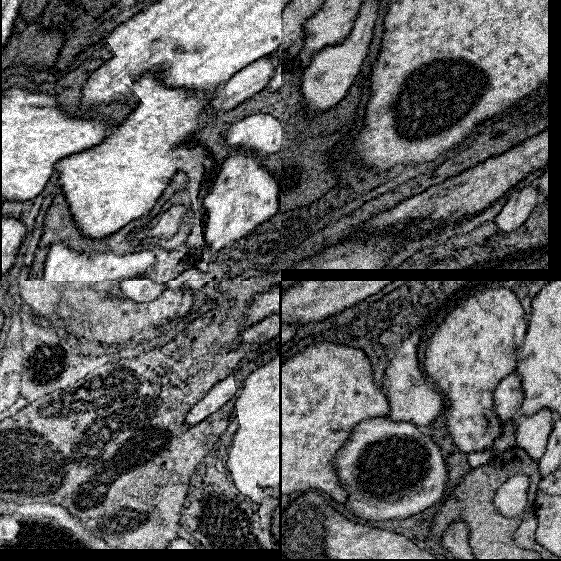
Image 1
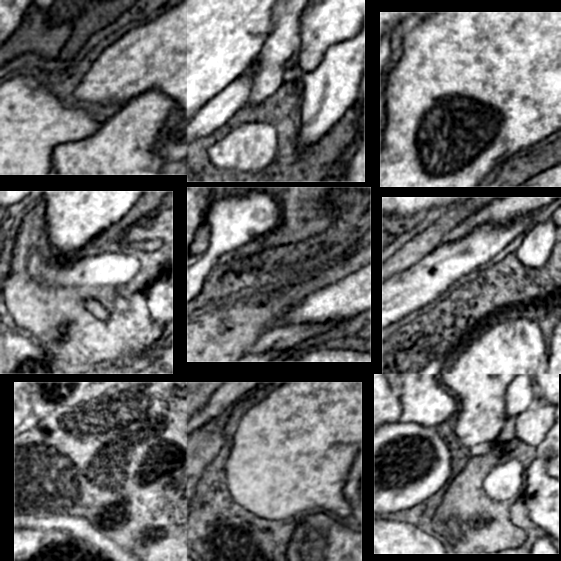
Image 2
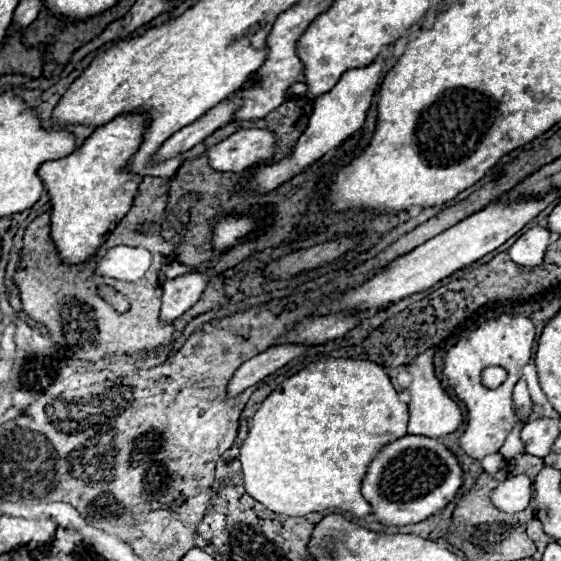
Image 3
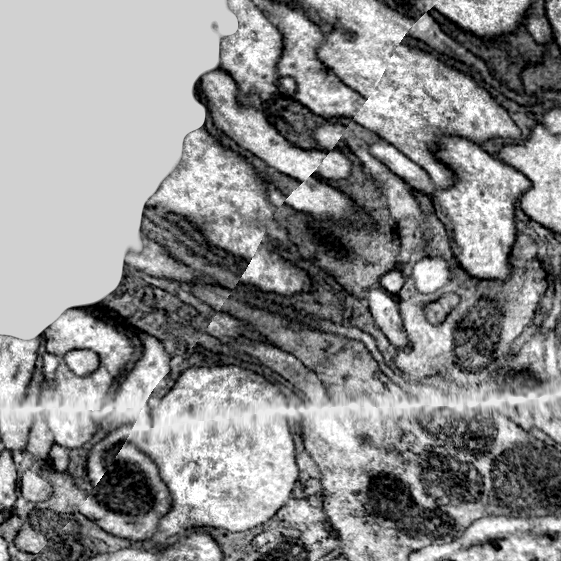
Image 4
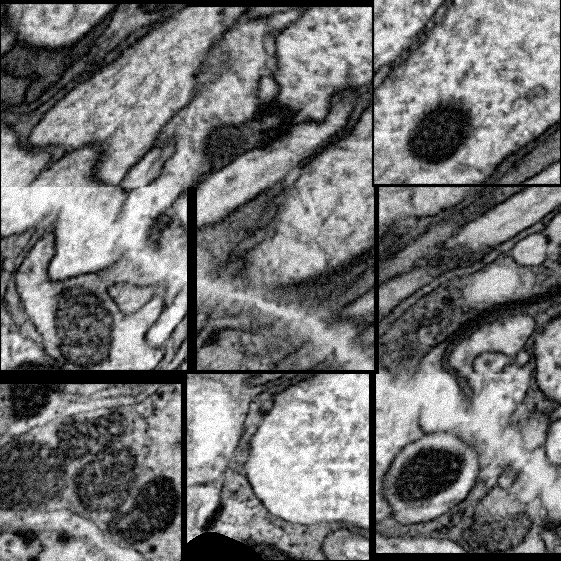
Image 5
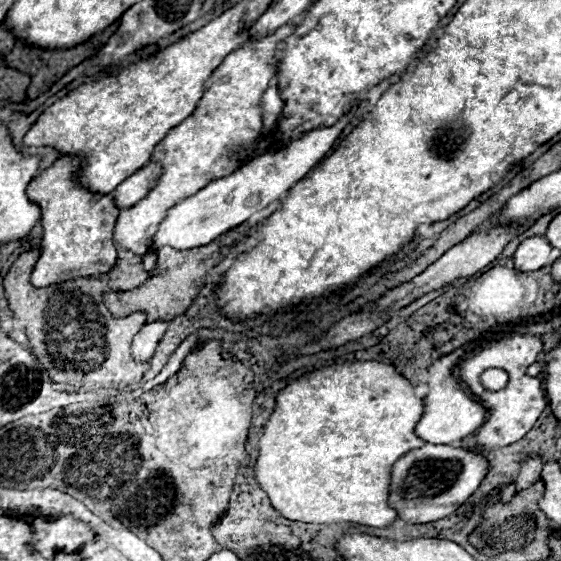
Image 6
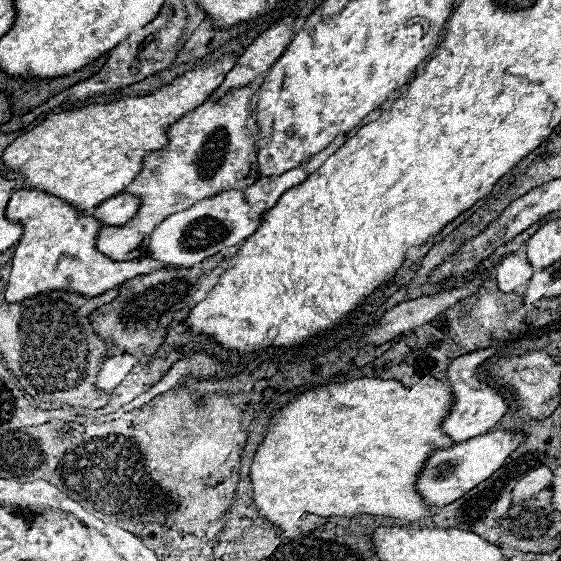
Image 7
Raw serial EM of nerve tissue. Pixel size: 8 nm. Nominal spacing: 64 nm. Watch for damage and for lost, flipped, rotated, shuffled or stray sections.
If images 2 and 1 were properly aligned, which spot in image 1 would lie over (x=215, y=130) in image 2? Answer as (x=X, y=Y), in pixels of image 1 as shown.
(x=223, y=115)

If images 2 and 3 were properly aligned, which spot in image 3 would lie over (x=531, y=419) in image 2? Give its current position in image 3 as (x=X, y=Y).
(x=533, y=427)

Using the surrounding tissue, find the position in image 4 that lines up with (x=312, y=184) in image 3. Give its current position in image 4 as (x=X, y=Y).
(x=264, y=179)

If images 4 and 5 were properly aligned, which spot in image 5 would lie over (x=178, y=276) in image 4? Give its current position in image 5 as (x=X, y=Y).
(x=398, y=284)

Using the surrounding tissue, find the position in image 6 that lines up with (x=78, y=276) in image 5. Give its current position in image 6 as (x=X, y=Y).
(x=68, y=277)

